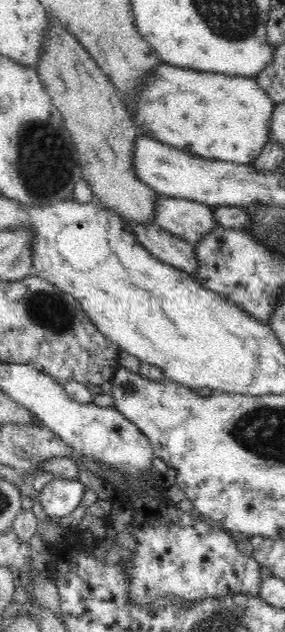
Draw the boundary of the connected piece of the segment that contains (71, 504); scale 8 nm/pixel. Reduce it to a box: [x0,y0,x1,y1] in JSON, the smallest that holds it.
[36,478,86,519]

